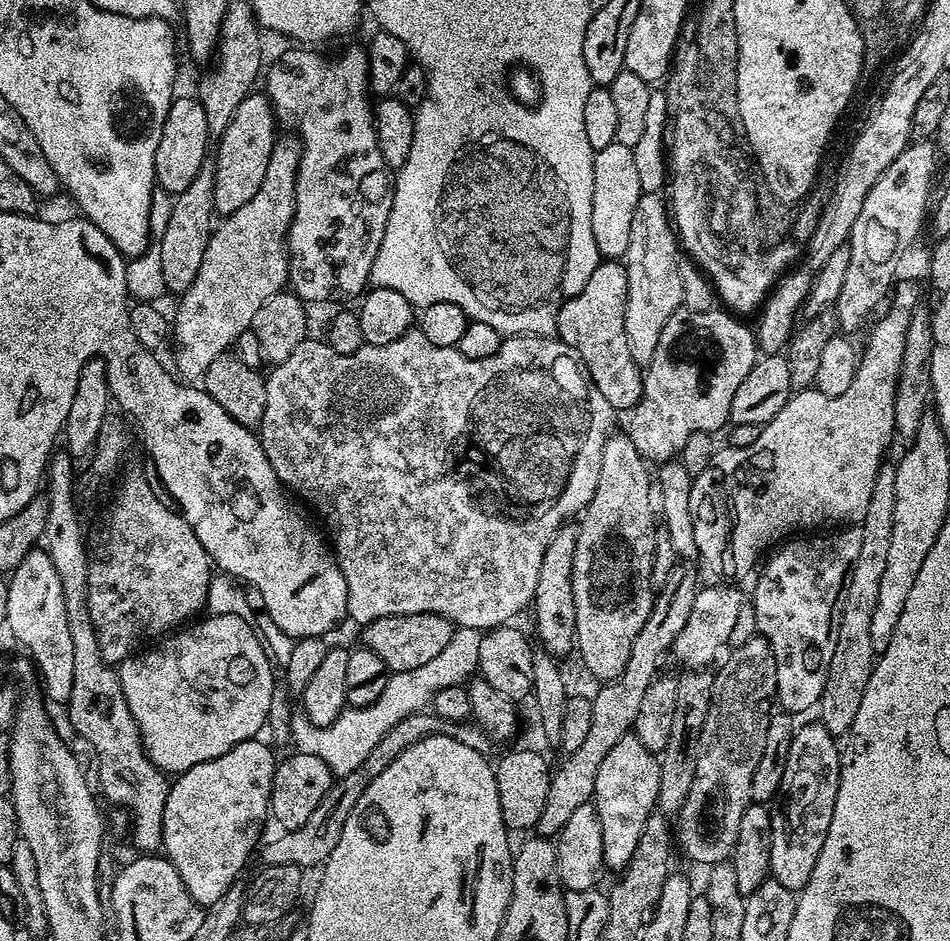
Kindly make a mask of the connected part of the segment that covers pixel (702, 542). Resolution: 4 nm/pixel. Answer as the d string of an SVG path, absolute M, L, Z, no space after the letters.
M903 279L891 289L890 304L892 300L892 309L881 318L880 324L876 324L872 328L872 332L876 336L882 335L883 332L888 332L888 360L882 353L876 352L874 345L866 345L864 350L862 348L863 355L859 357L859 367L856 369L853 382L842 394L838 394L837 397L828 397L826 394L822 394L817 390L797 391L786 402L786 406L782 406L782 410L778 410L776 417L774 417L769 424L761 427L758 438L754 438L754 442L750 446L746 446L745 448L734 448L731 446L721 447L710 458L706 470L702 470L693 475L692 489L690 490L690 514L694 522L696 550L699 559L701 561L704 559L705 566L708 567L710 571L717 572L720 576L725 576L725 578L723 578L725 581L740 582L736 580L742 579L752 567L755 569L758 561L769 549L779 545L785 538L799 533L796 532L799 528L808 528L804 530L824 530L829 526L859 526L866 518L866 510L870 506L870 493L874 490L874 478L878 478L880 465L885 463L886 456L884 456L884 451L887 450L888 443L894 440L894 433L896 431L896 427L894 426L894 394L896 393L896 383L900 377L900 371L902 370L902 354L900 352L906 350L906 330L910 326L912 313L917 311L919 304L916 303L920 300L919 286L912 280L902 280Z

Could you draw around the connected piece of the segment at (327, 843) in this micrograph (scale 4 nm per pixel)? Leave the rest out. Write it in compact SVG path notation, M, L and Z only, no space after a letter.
M428 710L415 712L402 718L402 722L398 722L398 726L390 726L390 730L386 730L386 734L379 740L378 746L374 746L374 750L370 750L366 762L362 762L362 766L358 766L358 770L339 777L330 786L330 790L326 794L326 798L322 798L318 810L314 810L314 814L310 814L310 818L306 818L306 822L301 828L281 831L279 833L281 836L274 837L265 848L263 845L259 849L258 856L264 859L263 863L274 866L298 866L302 870L309 870L308 868L314 867L315 864L316 867L323 865L324 861L328 859L330 850L334 850L334 846L338 846L342 826L346 826L346 818L350 818L350 810L354 806L354 802L358 802L358 798L362 798L366 786L370 786L374 777L382 774L382 770L386 770L386 766L390 766L390 762L394 762L394 758L398 754L402 754L402 750L406 750L414 742L427 736L449 736L462 742L462 746L470 746L470 750L478 750L483 753L487 753L488 747L490 747L490 741L487 734L484 733L484 729L472 722L443 720L441 716Z

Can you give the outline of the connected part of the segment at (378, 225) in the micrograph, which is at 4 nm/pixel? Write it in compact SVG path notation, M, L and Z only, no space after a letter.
M288 46L284 53L273 62L270 63L266 68L266 76L268 72L268 88L266 87L266 95L268 101L272 104L272 110L276 114L276 119L281 125L292 123L296 130L294 130L295 135L298 137L300 142L300 161L297 164L297 174L296 174L296 205L294 206L292 225L290 225L287 235L287 249L288 249L288 281L291 291L295 292L301 300L307 302L309 305L320 304L323 300L340 300L343 296L356 296L359 297L361 293L369 287L372 278L372 267L374 266L374 258L378 258L378 246L382 246L382 238L384 237L384 231L386 230L386 222L390 222L390 210L392 209L392 189L394 187L394 176L390 171L387 164L385 164L382 158L382 150L378 150L378 134L376 133L376 117L374 115L374 104L373 101L368 101L368 96L370 97L370 85L368 82L368 54L363 47L360 48L348 48L345 52L340 52L337 56L332 56L329 60L323 60L322 57L316 53L308 46Z

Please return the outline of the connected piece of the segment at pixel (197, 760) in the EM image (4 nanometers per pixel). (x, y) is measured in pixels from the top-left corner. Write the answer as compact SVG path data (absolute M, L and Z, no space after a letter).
M234 614L205 615L203 619L201 624L192 622L173 631L152 646L157 648L137 651L118 665L122 694L126 694L126 706L138 722L146 754L165 774L185 772L253 739L272 708L272 664L253 625Z

